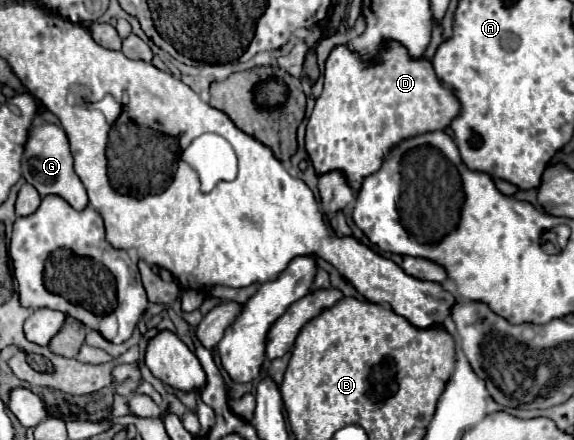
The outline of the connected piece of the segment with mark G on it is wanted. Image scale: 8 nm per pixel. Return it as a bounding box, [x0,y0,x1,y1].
[22,122,88,210]

